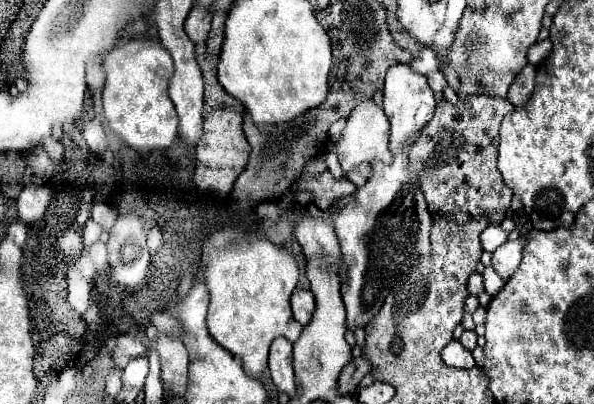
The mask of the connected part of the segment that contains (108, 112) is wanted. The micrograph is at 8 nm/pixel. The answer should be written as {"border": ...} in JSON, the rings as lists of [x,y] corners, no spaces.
{"border":[[[133,39],[109,51],[103,59],[103,67],[107,73],[103,113],[111,131],[137,151],[171,147],[177,137],[177,113],[167,95],[167,85],[173,75],[173,59],[169,51],[161,43]]]}

